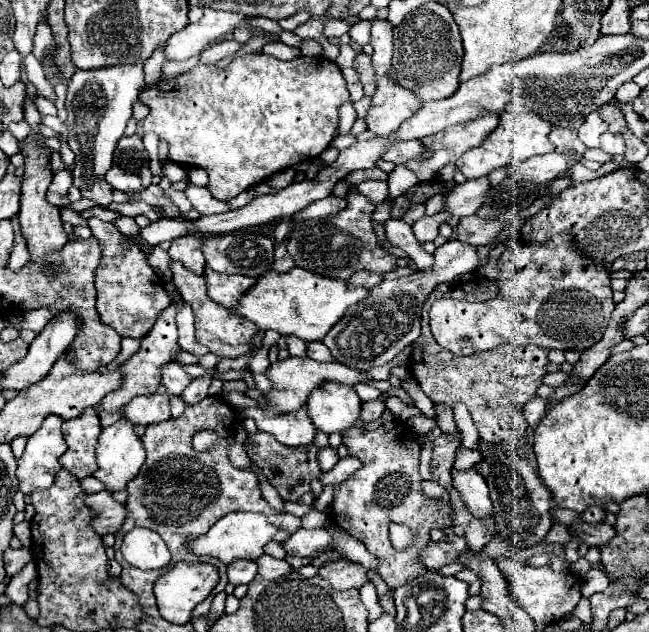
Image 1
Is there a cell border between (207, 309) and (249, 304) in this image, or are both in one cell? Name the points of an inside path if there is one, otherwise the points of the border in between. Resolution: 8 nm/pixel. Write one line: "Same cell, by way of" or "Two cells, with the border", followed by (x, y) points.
Two cells, with the border (230, 309), (233, 314), (238, 314), (256, 324), (260, 331)

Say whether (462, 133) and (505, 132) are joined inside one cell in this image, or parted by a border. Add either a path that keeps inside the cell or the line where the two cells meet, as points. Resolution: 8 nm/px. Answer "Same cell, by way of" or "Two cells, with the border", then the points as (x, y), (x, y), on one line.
Two cells, with the border (455, 165), (459, 156), (468, 152), (471, 148), (476, 148), (483, 142), (488, 133), (495, 130), (498, 126), (500, 115)

